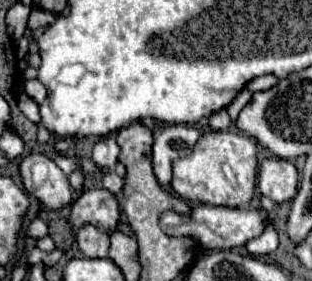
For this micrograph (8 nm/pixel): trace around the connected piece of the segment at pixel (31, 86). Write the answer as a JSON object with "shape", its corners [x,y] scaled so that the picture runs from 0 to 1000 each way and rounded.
{"shape":[[[80,285],[74,313],[80,313],[80,335],[87,335],[99,356],[112,356],[119,370],[131,370],[131,363],[151,349],[151,320],[144,320],[144,306],[138,306],[125,285]]]}

